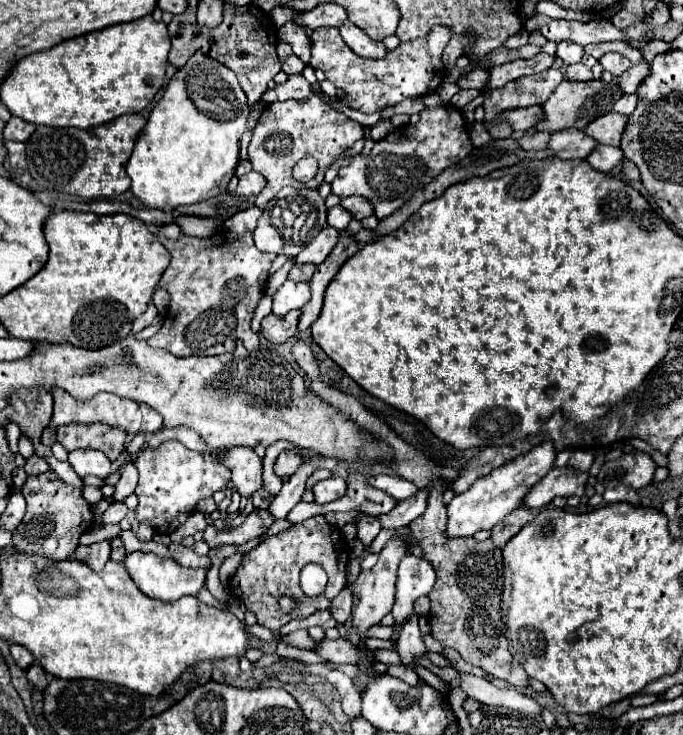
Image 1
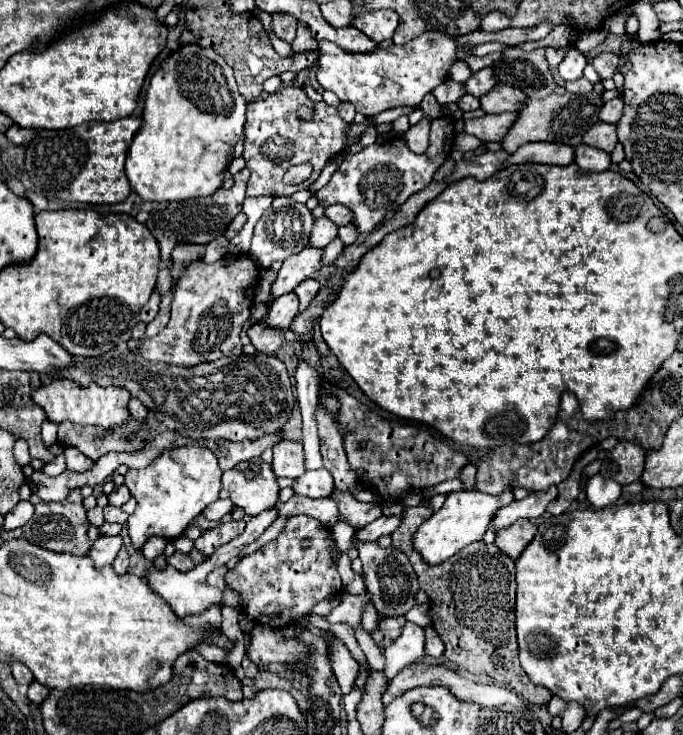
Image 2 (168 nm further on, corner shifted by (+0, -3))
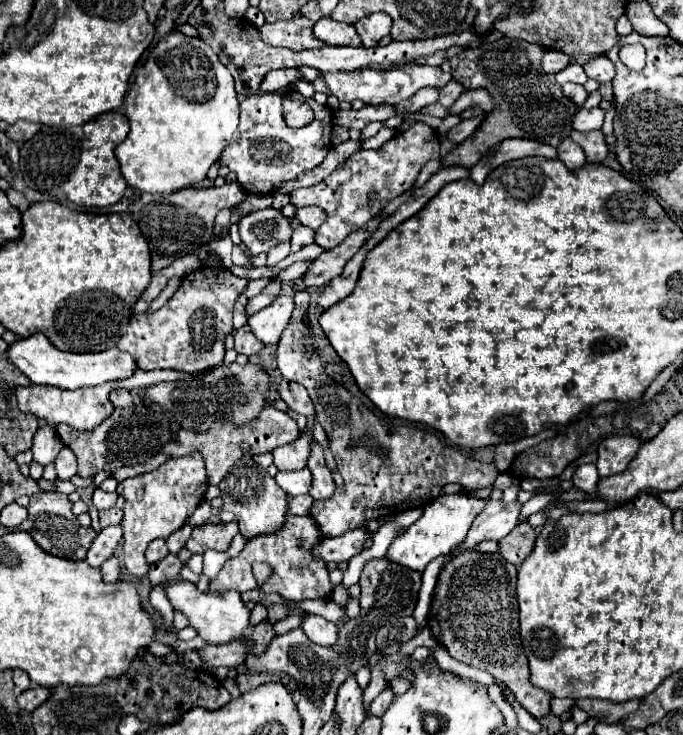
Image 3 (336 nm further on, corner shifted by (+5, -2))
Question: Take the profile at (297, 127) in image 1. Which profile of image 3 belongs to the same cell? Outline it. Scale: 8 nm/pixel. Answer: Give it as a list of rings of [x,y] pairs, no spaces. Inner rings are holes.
[[[298,92],[252,94],[252,96],[246,96],[240,102],[240,126],[238,126],[236,136],[228,144],[228,148],[224,148],[224,152],[220,156],[220,162],[238,174],[238,184],[248,194],[270,194],[274,188],[280,186],[280,182],[294,180],[298,174],[308,172],[308,170],[316,168],[318,164],[322,164],[328,150],[332,148],[332,144],[330,144],[330,134],[332,134],[332,126],[334,126],[332,124],[332,110],[328,106],[324,106],[324,104],[318,104],[318,102],[310,100],[316,118],[314,118],[312,124],[304,126],[302,130],[294,130],[294,128],[286,126],[284,118],[282,118],[282,100],[288,98],[288,96],[292,98],[292,94],[298,94]]]

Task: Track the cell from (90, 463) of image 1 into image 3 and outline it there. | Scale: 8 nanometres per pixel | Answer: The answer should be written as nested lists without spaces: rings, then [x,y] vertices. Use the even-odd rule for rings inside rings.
[[[64,446],[58,454],[58,458],[54,460],[54,466],[56,466],[56,472],[58,472],[60,480],[70,480],[76,474],[76,456],[74,456],[74,452]]]

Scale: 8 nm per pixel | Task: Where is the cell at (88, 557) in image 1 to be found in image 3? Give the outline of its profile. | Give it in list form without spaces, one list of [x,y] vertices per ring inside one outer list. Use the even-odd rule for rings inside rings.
[[[108,526],[108,528],[104,528],[94,538],[94,542],[92,542],[90,550],[88,550],[86,562],[90,566],[102,566],[102,562],[114,554],[120,538],[122,538],[122,528],[120,526]]]

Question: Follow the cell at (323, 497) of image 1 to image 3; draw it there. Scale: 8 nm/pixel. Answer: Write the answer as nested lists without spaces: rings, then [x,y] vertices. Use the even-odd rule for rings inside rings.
[[[308,468],[300,472],[278,472],[276,482],[288,496],[308,494],[312,488],[312,472]]]

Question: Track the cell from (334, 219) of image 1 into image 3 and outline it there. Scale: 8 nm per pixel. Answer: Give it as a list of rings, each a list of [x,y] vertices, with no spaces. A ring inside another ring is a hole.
[[[298,226],[292,236],[292,252],[298,252],[300,248],[304,248],[308,244],[314,244],[314,230]]]

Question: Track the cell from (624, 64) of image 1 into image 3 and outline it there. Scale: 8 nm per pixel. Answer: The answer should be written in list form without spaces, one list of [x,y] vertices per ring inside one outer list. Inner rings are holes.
[[[592,56],[586,64],[584,70],[588,74],[588,78],[594,78],[598,82],[610,82],[614,78],[614,64],[604,56]]]

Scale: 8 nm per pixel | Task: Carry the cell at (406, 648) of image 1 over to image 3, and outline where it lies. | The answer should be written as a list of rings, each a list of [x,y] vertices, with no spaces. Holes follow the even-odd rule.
[[[386,688],[374,702],[372,702],[372,708],[370,708],[370,714],[374,714],[374,716],[382,716],[386,710],[388,710],[388,706],[394,702],[394,692],[390,690],[390,688]]]

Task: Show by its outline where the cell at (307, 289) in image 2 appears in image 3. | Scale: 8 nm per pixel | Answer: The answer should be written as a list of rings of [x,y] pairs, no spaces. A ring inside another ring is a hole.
[[[298,290],[294,300],[296,308],[292,312],[290,324],[278,342],[278,370],[284,378],[294,380],[308,390],[316,406],[316,420],[330,436],[330,450],[346,486],[344,490],[336,490],[328,500],[316,500],[310,510],[310,516],[316,520],[324,536],[342,536],[352,528],[364,526],[366,520],[378,520],[382,516],[400,514],[410,508],[422,508],[440,494],[444,484],[462,482],[464,476],[466,488],[488,488],[494,484],[498,476],[494,464],[468,458],[454,446],[438,440],[438,436],[432,432],[420,430],[416,426],[402,424],[394,428],[368,410],[344,386],[336,384],[330,376],[322,376],[316,342],[312,332],[302,324],[302,316],[310,306],[310,292]],[[350,442],[354,444],[354,450],[348,450]]]

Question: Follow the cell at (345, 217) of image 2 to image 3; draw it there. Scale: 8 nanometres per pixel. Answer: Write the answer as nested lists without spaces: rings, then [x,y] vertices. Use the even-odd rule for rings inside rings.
[[[304,206],[304,208],[298,208],[296,218],[298,218],[304,226],[316,230],[316,228],[320,228],[320,224],[328,218],[328,214],[326,214],[322,208],[316,208],[316,206]]]

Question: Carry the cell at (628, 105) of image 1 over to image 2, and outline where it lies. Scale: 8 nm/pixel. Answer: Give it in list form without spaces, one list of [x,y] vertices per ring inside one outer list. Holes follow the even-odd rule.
[[[619,97],[607,101],[603,107],[601,107],[601,113],[599,113],[599,119],[605,121],[605,123],[617,123],[623,115],[623,101]]]

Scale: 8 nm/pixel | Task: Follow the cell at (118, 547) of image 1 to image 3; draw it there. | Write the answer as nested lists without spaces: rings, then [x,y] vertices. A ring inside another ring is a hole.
[[[110,556],[102,566],[102,578],[104,582],[116,582],[118,580],[118,574],[120,574],[120,566],[118,566],[118,558],[116,556]]]

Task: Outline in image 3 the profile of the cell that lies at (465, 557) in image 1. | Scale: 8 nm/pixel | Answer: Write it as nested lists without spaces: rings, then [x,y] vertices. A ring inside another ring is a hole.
[[[464,552],[456,556],[446,568],[440,572],[440,578],[434,588],[434,598],[428,614],[428,628],[432,630],[438,644],[442,644],[448,654],[468,666],[490,672],[500,678],[516,696],[516,700],[534,716],[540,718],[550,712],[550,694],[534,688],[530,684],[530,670],[526,664],[526,654],[518,634],[518,602],[516,602],[516,566],[506,562],[498,552],[482,554],[482,552]]]

